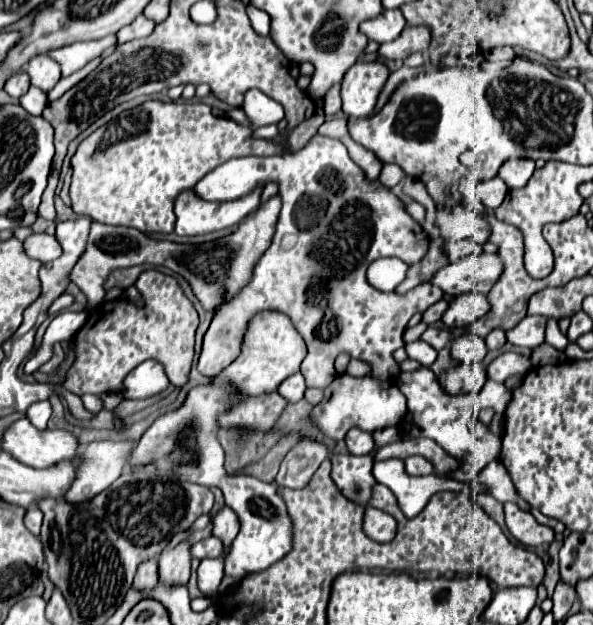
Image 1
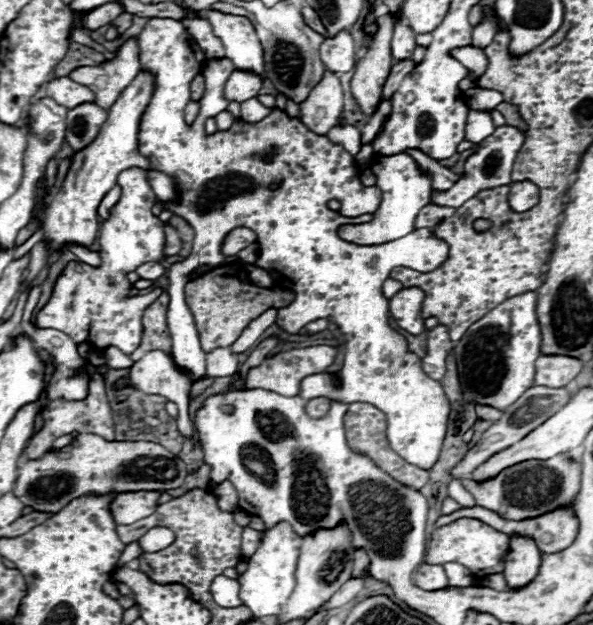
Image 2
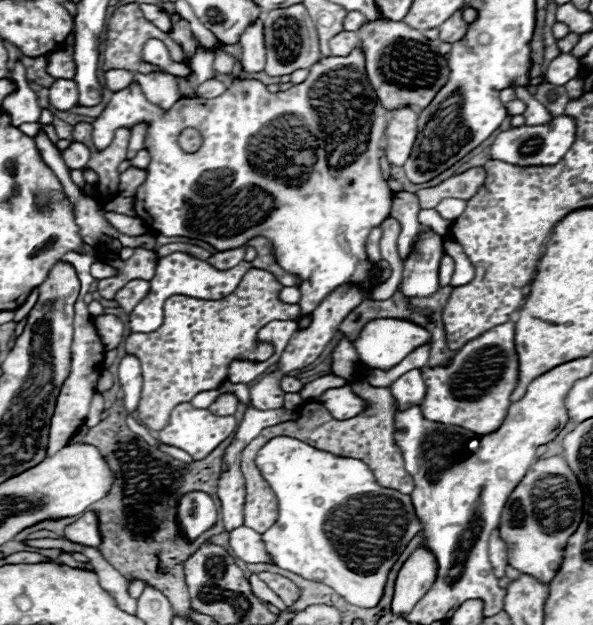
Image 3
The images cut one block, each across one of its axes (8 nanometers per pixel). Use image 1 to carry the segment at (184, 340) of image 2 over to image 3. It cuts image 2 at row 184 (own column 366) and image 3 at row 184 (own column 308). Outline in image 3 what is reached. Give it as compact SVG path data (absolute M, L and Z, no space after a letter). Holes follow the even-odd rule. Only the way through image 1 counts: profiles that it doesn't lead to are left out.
M356 48L356 52L350 52L344 58L334 58L334 56L322 58L318 64L314 64L310 68L310 76L302 84L292 86L286 92L276 92L276 94L268 92L262 82L256 82L256 80L234 80L232 86L222 96L218 96L218 98L212 98L212 100L180 98L172 108L162 110L162 108L156 108L156 104L152 104L152 102L146 100L146 96L142 94L142 90L140 90L140 86L136 82L130 82L126 88L122 88L120 92L112 94L112 98L110 98L108 106L104 108L104 112L92 122L92 126L94 126L92 142L98 146L98 150L103 150L109 146L112 136L114 136L114 132L118 128L132 128L138 122L146 122L148 130L146 130L146 138L144 138L144 148L150 154L150 164L146 166L146 174L148 176L146 176L144 184L140 184L140 188L136 190L136 198L134 198L134 206L136 206L138 218L144 220L144 224L146 224L148 230L154 230L154 232L164 234L164 236L186 236L186 238L204 240L204 242L212 244L216 250L220 250L220 252L222 250L232 250L236 246L246 246L246 242L252 240L252 238L256 238L256 236L268 238L270 244L272 244L270 248L272 248L272 254L274 254L278 266L284 268L286 272L292 272L292 274L300 276L300 286L298 286L298 290L300 290L300 302L298 302L298 305L301 309L299 317L301 318L311 314L330 292L334 292L334 288L338 288L338 286L342 286L346 282L350 282L350 284L362 284L364 294L370 294L370 290L374 290L376 286L380 286L380 284L372 284L372 270L374 270L376 264L372 264L368 260L366 240L368 240L368 232L372 228L380 226L384 218L388 218L388 212L390 212L389 216L398 220L402 226L397 241L399 256L402 260L408 258L408 254L412 252L414 240L420 236L422 227L417 220L420 206L416 194L401 191L396 193L392 199L392 190L386 188L386 182L382 180L380 156L382 156L382 132L384 132L384 126L386 126L386 114L388 114L388 110L380 104L380 100L376 98L372 86L368 84L368 78L366 78L366 72L364 72L364 56L362 56L360 48ZM264 124L274 124L272 138L262 138L262 126ZM184 128L196 128L202 134L202 144L192 154L184 152L180 148L180 144L178 144L178 136L180 136L180 132Z

